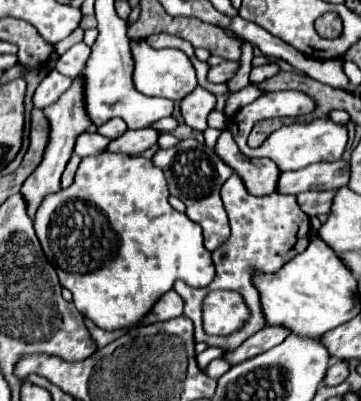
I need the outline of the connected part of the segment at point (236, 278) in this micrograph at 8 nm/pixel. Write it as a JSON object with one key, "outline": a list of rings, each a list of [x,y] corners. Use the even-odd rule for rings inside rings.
{"outline":[[[235,173],[221,187],[221,199],[229,215],[231,237],[217,251],[213,251],[213,263],[217,269],[215,279],[203,289],[193,289],[193,287],[187,287],[185,283],[175,283],[173,289],[185,301],[183,313],[195,325],[195,339],[205,341],[207,345],[219,345],[225,351],[229,351],[229,349],[239,347],[247,337],[251,337],[263,327],[263,311],[259,307],[259,295],[255,293],[255,287],[251,285],[251,279],[249,279],[251,269],[273,273],[279,267],[283,267],[291,259],[291,253],[297,255],[299,251],[303,251],[303,247],[307,247],[311,225],[309,225],[309,217],[301,211],[295,195],[271,193],[267,197],[253,197],[247,193],[247,189],[243,187],[243,181]],[[281,231],[293,231],[293,245]],[[215,289],[229,289],[229,291],[241,293],[249,309],[249,319],[245,321],[245,325],[229,335],[207,335],[203,329],[203,299]]]}

